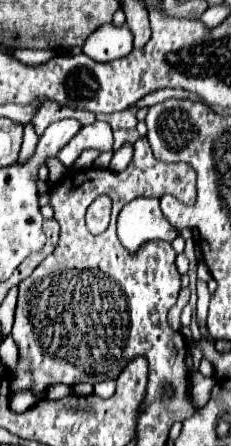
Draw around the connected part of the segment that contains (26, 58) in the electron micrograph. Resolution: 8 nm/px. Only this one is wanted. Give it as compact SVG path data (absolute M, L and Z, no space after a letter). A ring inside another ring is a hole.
M18 50L18 60L28 66L40 66L48 60L52 60L56 52L40 52L40 50Z

